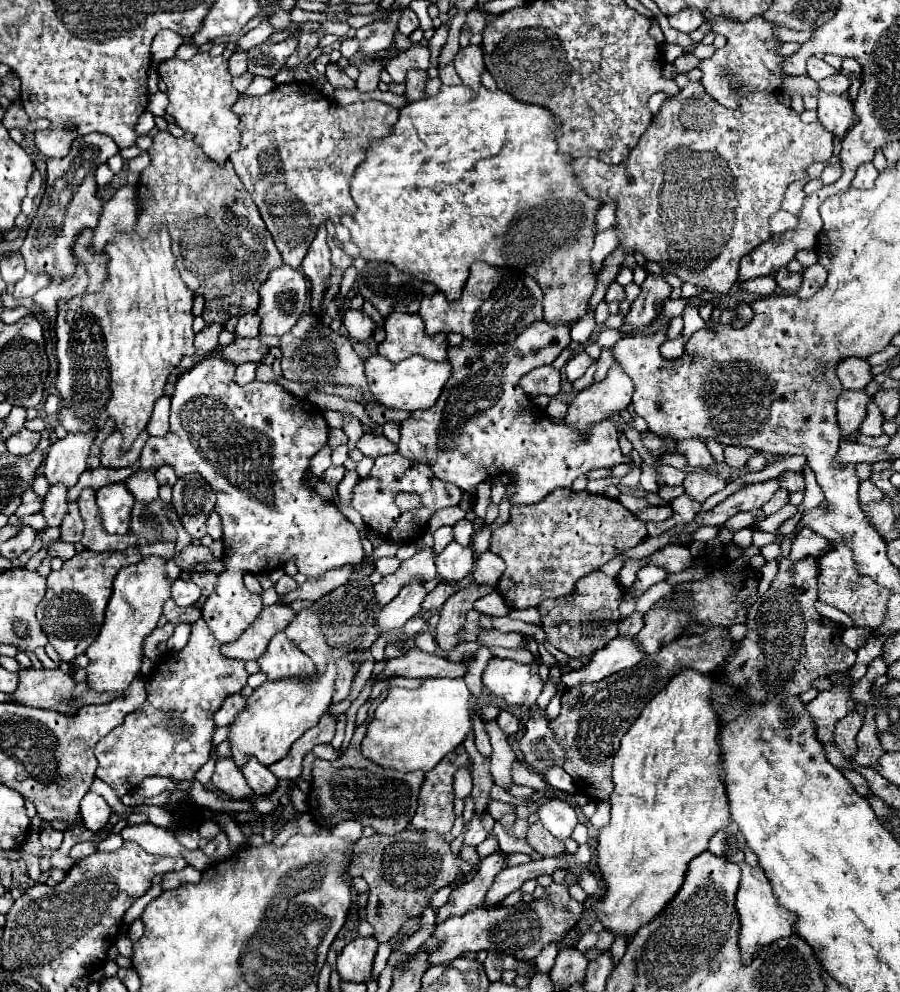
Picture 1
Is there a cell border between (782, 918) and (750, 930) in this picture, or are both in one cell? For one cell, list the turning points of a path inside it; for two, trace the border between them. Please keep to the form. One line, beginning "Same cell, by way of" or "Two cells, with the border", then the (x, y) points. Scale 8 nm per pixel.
Same cell, by way of (766, 923)

